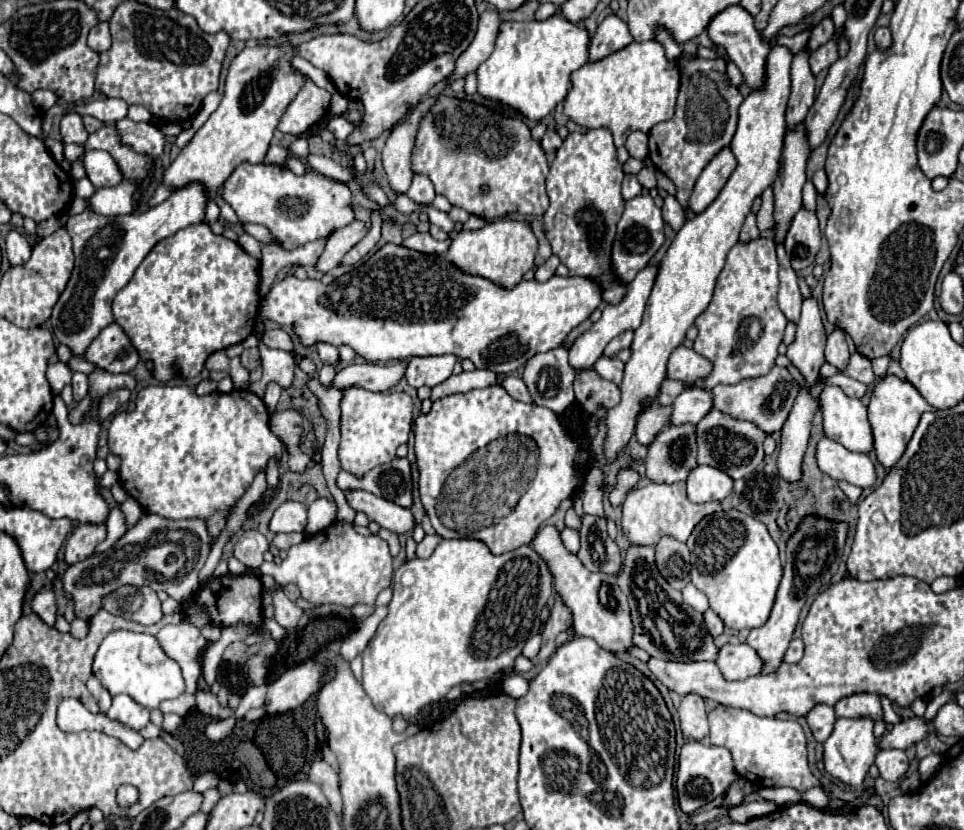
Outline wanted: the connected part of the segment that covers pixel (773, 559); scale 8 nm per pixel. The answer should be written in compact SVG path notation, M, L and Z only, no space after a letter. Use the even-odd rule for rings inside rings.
M738 509L718 511L716 515L704 517L694 527L688 549L692 551L692 585L706 593L710 609L718 613L726 627L740 631L762 627L768 621L782 579L782 563L778 547L764 523Z

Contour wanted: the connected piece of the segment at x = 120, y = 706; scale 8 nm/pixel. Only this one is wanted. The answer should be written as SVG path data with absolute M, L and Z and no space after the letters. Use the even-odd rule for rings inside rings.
M116 695L112 699L112 707L108 709L106 715L134 731L140 731L150 721L150 711L140 707L138 703L134 703L128 695Z

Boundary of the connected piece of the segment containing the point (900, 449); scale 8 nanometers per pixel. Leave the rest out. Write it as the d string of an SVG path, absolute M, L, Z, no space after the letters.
M886 375L874 389L872 397L870 397L870 405L868 405L868 421L872 425L872 437L874 437L874 453L876 453L876 461L890 471L898 459L902 457L918 421L920 415L924 412L935 412L937 409L928 405L924 401L924 397L916 391L916 387L912 383L900 381L894 375Z

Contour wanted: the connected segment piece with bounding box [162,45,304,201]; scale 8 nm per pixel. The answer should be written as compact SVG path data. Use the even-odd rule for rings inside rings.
M290 45L246 47L228 69L222 103L164 171L162 185L176 191L198 181L204 185L208 201L212 201L218 187L240 163L262 163L284 109L302 87L302 73L290 65L294 53Z

